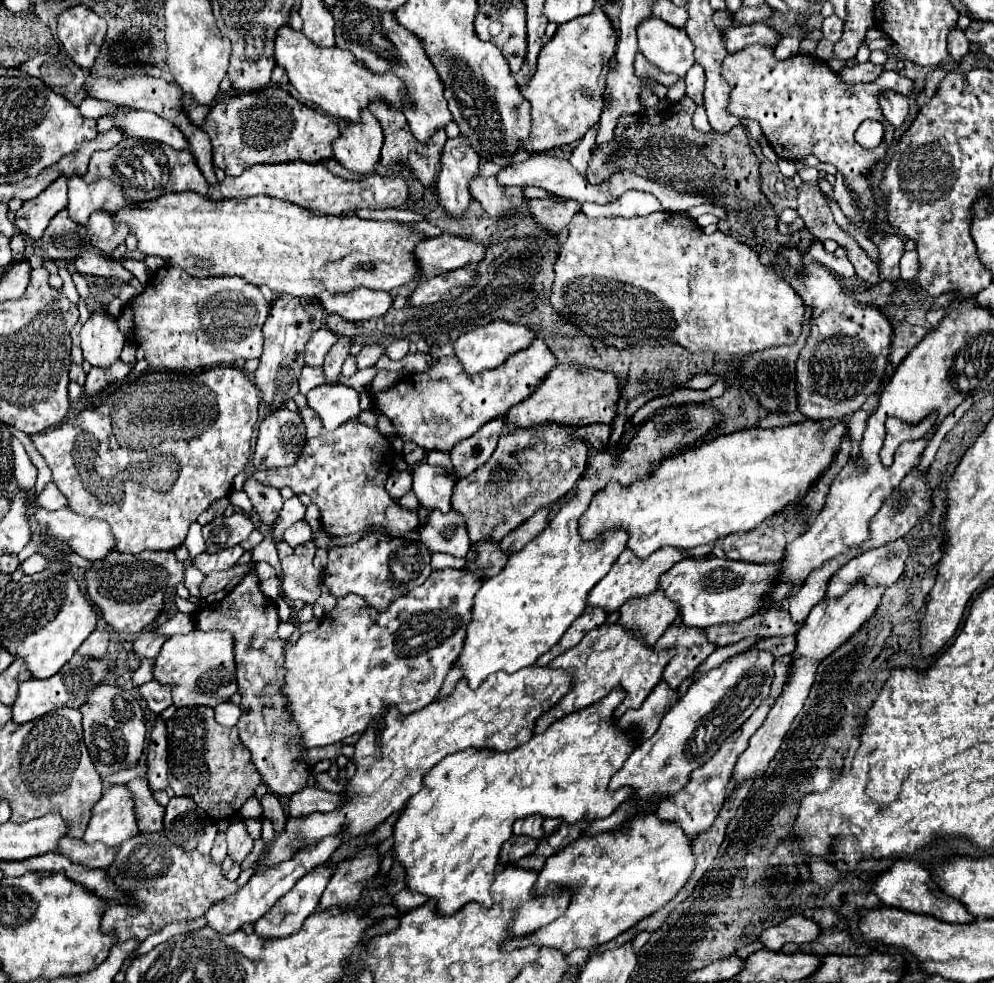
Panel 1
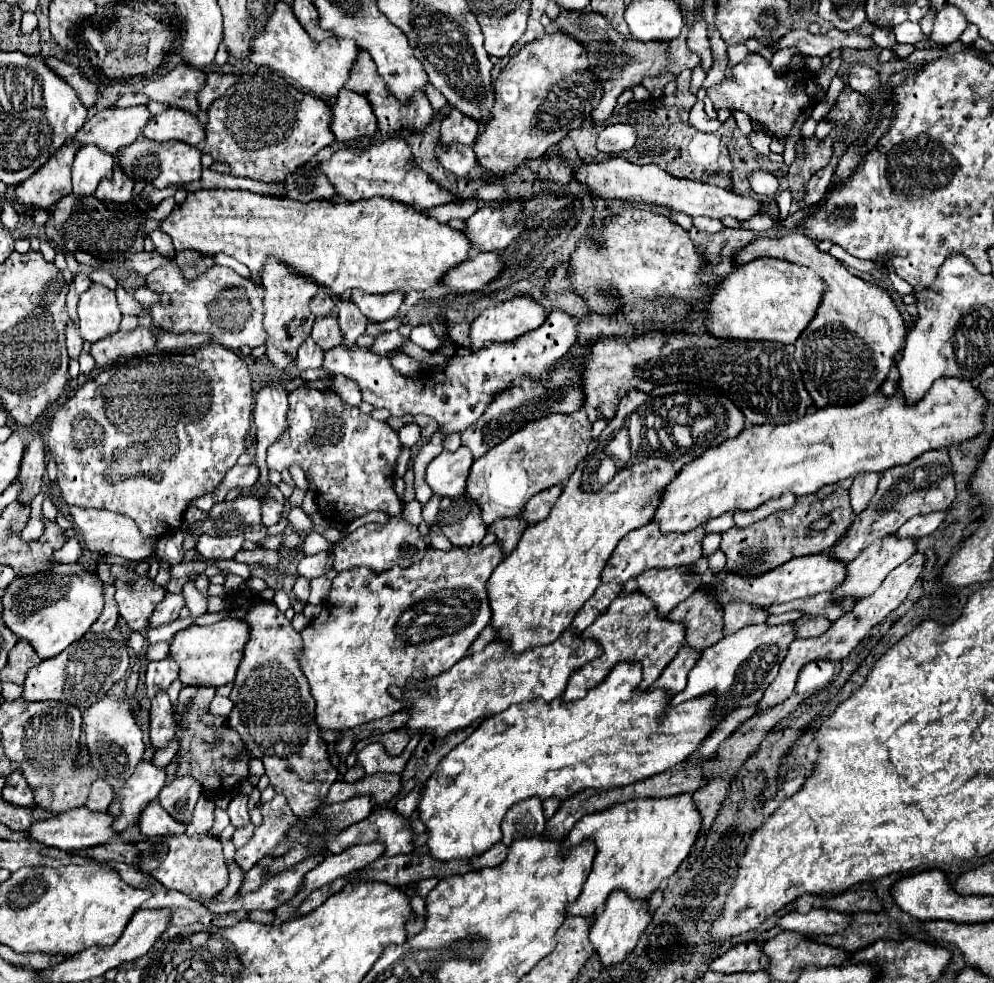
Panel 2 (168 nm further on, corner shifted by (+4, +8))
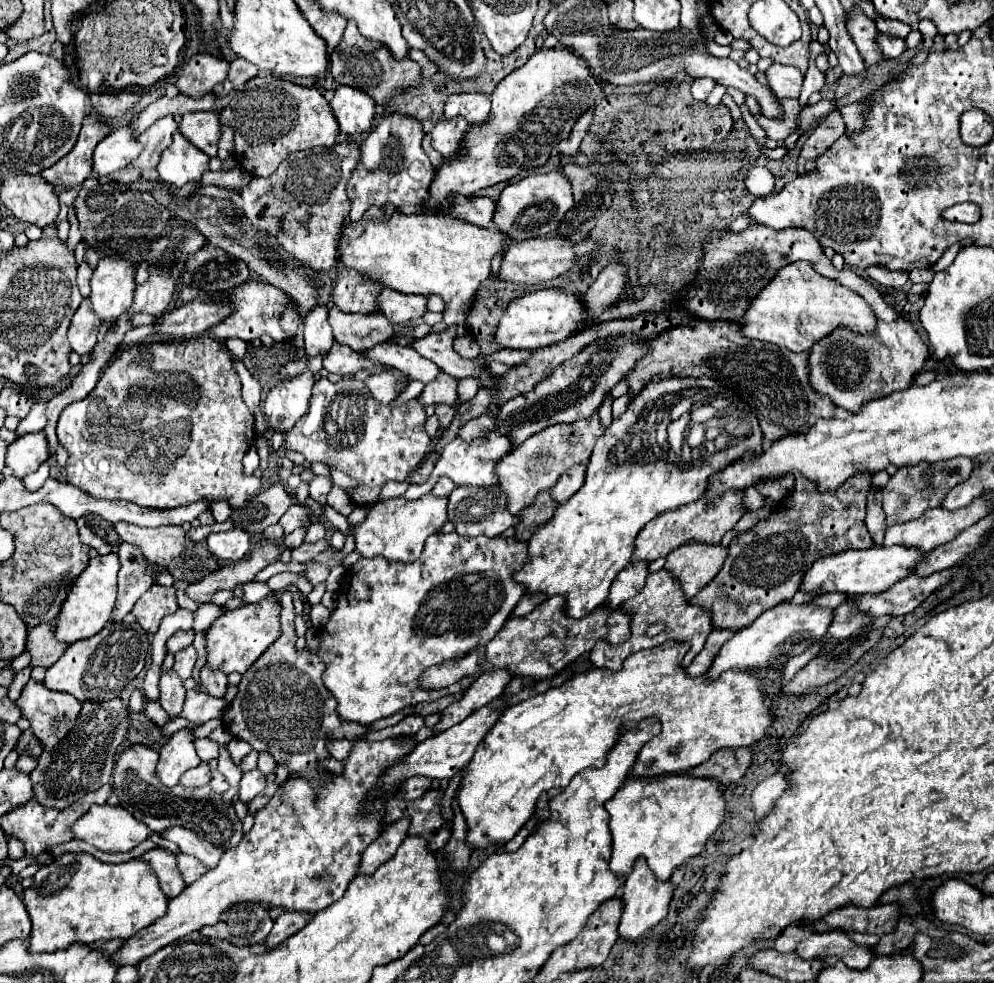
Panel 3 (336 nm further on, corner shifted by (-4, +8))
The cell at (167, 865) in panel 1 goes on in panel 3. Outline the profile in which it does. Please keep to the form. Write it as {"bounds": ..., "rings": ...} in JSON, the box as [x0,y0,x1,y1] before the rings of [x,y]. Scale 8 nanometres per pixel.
{"bounds":[177,853,207,885],"rings":[[[183,853],[177,855],[177,865],[179,865],[179,871],[181,871],[181,875],[183,875],[187,885],[195,883],[207,871],[207,867],[201,861],[197,861],[195,857],[183,855]]]}

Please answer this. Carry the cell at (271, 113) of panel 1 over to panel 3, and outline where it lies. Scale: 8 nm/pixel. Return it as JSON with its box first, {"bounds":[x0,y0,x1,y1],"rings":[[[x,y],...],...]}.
{"bounds":[221,75,339,177],"rings":[[[273,75],[255,77],[221,111],[221,125],[235,129],[235,159],[253,177],[269,177],[289,153],[317,145],[331,147],[339,125],[319,89],[301,87]]]}

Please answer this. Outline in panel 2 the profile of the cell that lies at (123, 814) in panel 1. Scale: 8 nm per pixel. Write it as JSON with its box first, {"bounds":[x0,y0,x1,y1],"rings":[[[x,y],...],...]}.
{"bounds":[113,761,165,833],"rings":[[[141,761],[141,763],[137,765],[133,777],[129,777],[129,781],[125,781],[123,789],[121,789],[121,791],[115,791],[115,795],[113,795],[113,801],[117,801],[117,803],[121,805],[121,813],[113,817],[113,831],[115,831],[115,833],[123,833],[125,829],[131,829],[133,825],[137,825],[143,807],[145,807],[149,801],[157,799],[163,783],[165,783],[165,769],[157,769],[151,761]]]}

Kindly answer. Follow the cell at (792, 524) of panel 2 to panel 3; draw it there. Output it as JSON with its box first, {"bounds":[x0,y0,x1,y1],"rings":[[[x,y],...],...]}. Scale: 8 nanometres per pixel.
{"bounds":[691,473,873,631],"rings":[[[801,473],[793,475],[797,501],[781,501],[769,517],[733,539],[723,569],[691,599],[695,605],[711,611],[715,629],[739,631],[765,609],[789,601],[801,587],[805,569],[809,569],[817,557],[841,553],[845,549],[869,549],[873,545],[865,527],[865,505],[873,487],[873,473],[857,473],[857,477],[849,477],[849,481],[833,493],[817,493]]]}

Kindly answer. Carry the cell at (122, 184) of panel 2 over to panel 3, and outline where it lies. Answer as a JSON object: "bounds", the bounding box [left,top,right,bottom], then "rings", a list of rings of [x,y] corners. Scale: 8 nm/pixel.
{"bounds":[133,115,177,167],"rings":[[[171,115],[163,117],[163,119],[157,119],[145,133],[141,133],[139,141],[145,143],[145,151],[139,155],[139,159],[133,165],[155,167],[161,151],[165,151],[171,145],[171,135],[175,131],[177,131],[177,123]]]}

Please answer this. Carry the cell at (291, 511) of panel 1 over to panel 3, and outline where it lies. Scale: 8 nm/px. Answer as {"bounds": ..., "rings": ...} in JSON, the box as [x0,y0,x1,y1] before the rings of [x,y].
{"bounds":[309,477,331,505],"rings":[[[313,477],[311,485],[309,485],[309,495],[311,495],[317,503],[325,505],[329,491],[331,491],[331,479],[329,479],[329,477]]]}

